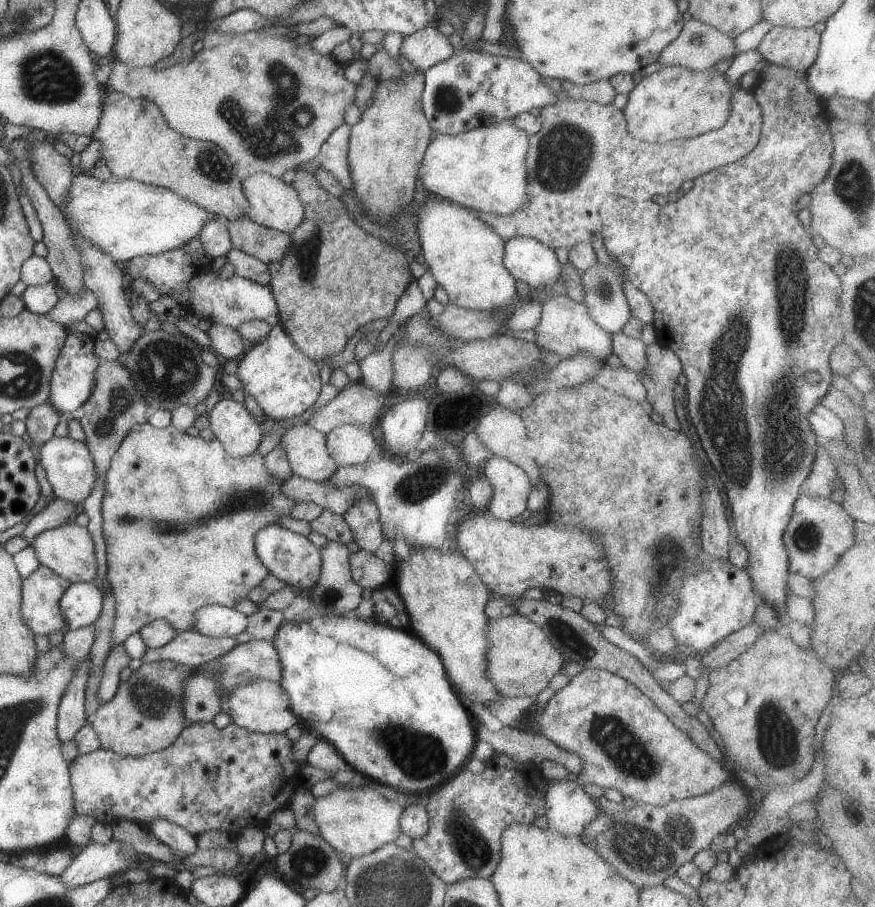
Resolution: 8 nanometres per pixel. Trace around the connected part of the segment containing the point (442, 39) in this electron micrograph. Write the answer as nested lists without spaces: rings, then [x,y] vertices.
[[[433,23],[402,37],[398,49],[398,54],[402,54],[419,72],[449,58],[454,52],[447,37],[437,31]]]

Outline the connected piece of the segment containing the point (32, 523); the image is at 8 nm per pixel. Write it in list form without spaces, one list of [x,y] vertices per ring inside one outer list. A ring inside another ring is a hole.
[[[53,498],[48,504],[27,523],[27,526],[21,536],[27,540],[28,545],[32,544],[32,540],[36,534],[42,530],[52,529],[59,525],[65,525],[69,516],[76,516],[75,504],[63,499]]]

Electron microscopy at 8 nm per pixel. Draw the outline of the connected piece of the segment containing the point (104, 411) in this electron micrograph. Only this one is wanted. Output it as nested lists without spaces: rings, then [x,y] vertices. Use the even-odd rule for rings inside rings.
[[[101,359],[99,366],[97,367],[97,370],[96,370],[94,385],[93,385],[91,394],[88,396],[88,399],[80,407],[81,407],[81,410],[83,410],[83,414],[79,416],[78,421],[84,432],[84,442],[86,443],[86,447],[89,449],[90,458],[94,464],[96,476],[103,477],[103,482],[104,482],[104,476],[106,474],[106,470],[108,469],[111,457],[113,456],[113,453],[116,451],[116,448],[119,448],[119,444],[122,443],[123,437],[127,434],[127,432],[131,430],[131,427],[134,424],[141,424],[141,423],[146,422],[145,410],[147,410],[148,404],[143,400],[143,397],[140,395],[140,392],[134,387],[131,377],[128,375],[128,370],[122,365],[122,362],[120,361],[120,359],[117,359],[115,361],[107,361],[107,360]]]

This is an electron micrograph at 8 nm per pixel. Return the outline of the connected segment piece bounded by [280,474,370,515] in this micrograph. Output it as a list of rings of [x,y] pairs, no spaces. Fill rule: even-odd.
[[[293,474],[282,482],[280,491],[294,503],[312,502],[338,515],[342,515],[355,500],[369,499],[370,496],[359,484],[347,484],[339,490],[330,483],[328,486],[327,481],[313,482]]]

